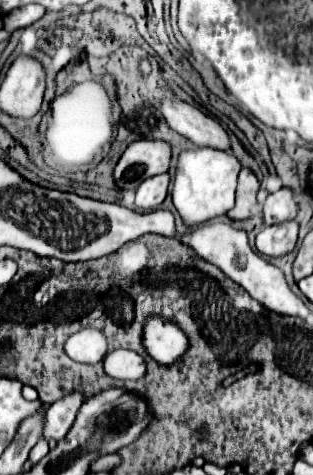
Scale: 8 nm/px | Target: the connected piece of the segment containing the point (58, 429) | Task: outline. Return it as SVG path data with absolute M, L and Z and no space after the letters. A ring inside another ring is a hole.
M72 392L72 396L64 396L64 398L56 400L56 404L52 404L46 412L44 438L62 440L66 436L66 432L70 430L70 426L74 424L76 412L82 404L84 404L84 396L80 396L78 392Z

